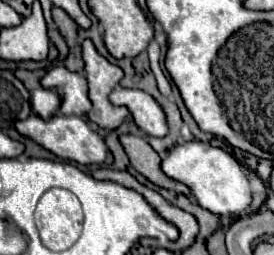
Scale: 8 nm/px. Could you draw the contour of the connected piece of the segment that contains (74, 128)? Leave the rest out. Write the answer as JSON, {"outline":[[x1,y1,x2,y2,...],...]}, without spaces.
{"outline":[[30,113,24,121,16,121,16,129,18,129,18,133,22,133,22,135,30,137,32,141,40,143,42,147,46,147,54,155,58,155,62,159,68,159,68,161,76,161,80,165,102,165,102,163,110,165,114,161,110,149,104,143,104,139,96,131,92,131,88,127,88,123,78,115,70,115,70,117,52,115,50,119,42,119,36,113]]}

